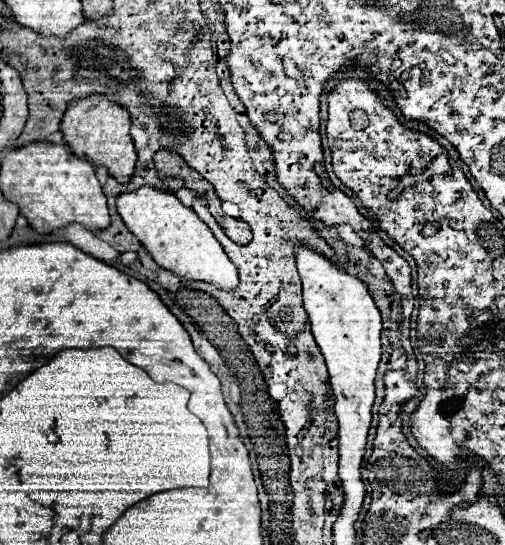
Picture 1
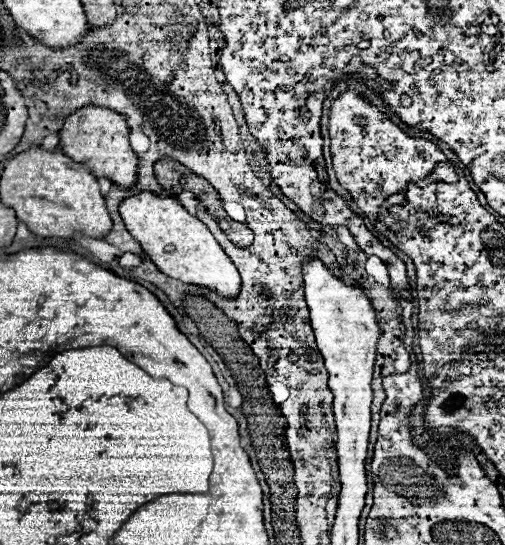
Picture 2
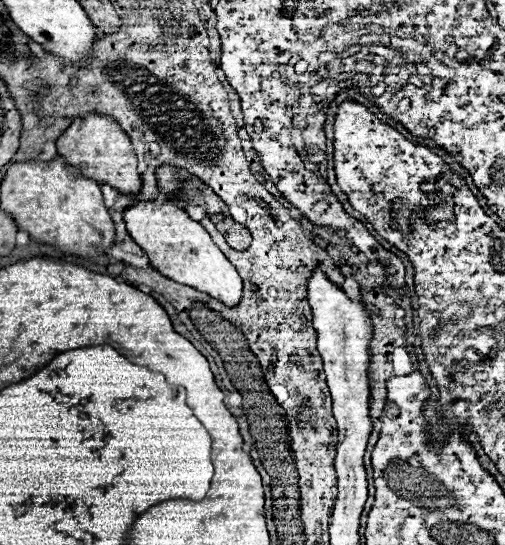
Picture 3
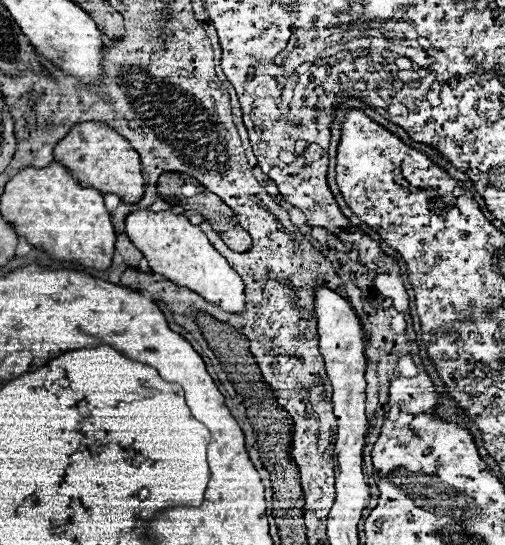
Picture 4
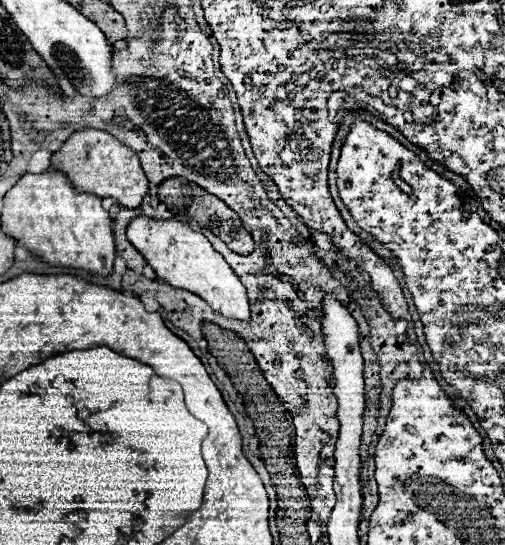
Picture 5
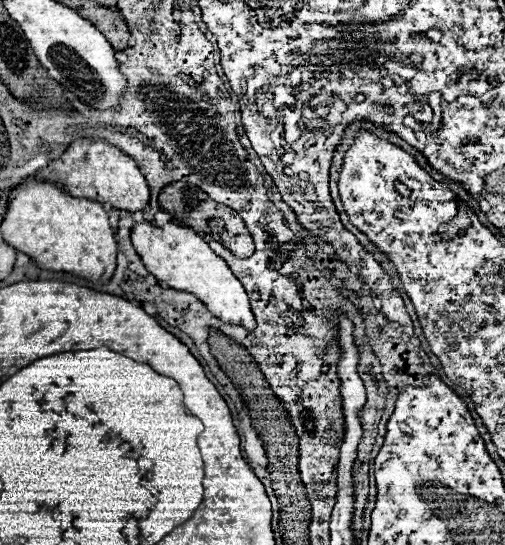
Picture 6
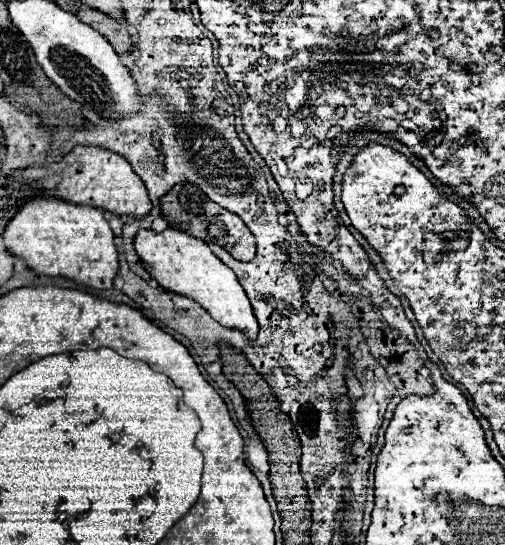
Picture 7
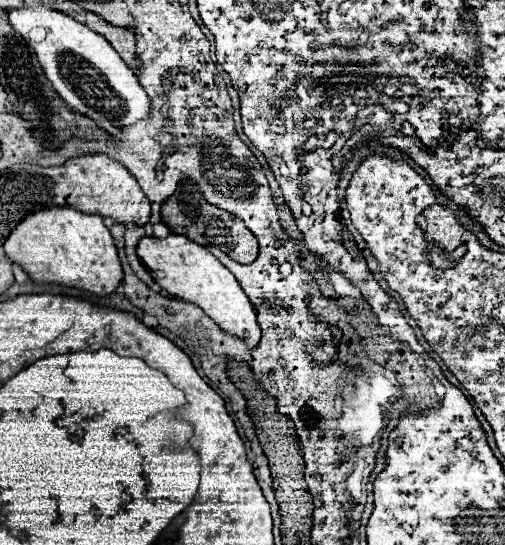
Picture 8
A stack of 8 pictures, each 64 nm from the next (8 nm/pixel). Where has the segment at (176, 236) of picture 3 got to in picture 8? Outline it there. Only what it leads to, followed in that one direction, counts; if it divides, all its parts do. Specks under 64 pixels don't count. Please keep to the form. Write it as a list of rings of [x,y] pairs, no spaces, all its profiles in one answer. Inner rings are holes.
[[[168,234],[166,238],[142,236],[136,246],[136,252],[156,280],[156,284],[164,288],[170,296],[198,304],[224,332],[246,340],[250,348],[258,346],[260,326],[256,322],[254,306],[236,282],[234,274],[226,266],[222,266],[220,260],[208,252],[208,248],[196,244],[194,240],[188,240],[186,236]]]

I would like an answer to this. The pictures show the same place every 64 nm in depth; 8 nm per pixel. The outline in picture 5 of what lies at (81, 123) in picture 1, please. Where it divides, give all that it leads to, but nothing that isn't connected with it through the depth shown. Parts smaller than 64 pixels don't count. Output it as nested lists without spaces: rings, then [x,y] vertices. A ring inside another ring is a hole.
[[[84,128],[74,132],[58,152],[52,154],[52,170],[64,172],[78,192],[92,192],[100,198],[116,198],[120,206],[136,208],[148,192],[148,180],[142,172],[138,156],[126,146],[120,144],[114,136],[104,130]]]

